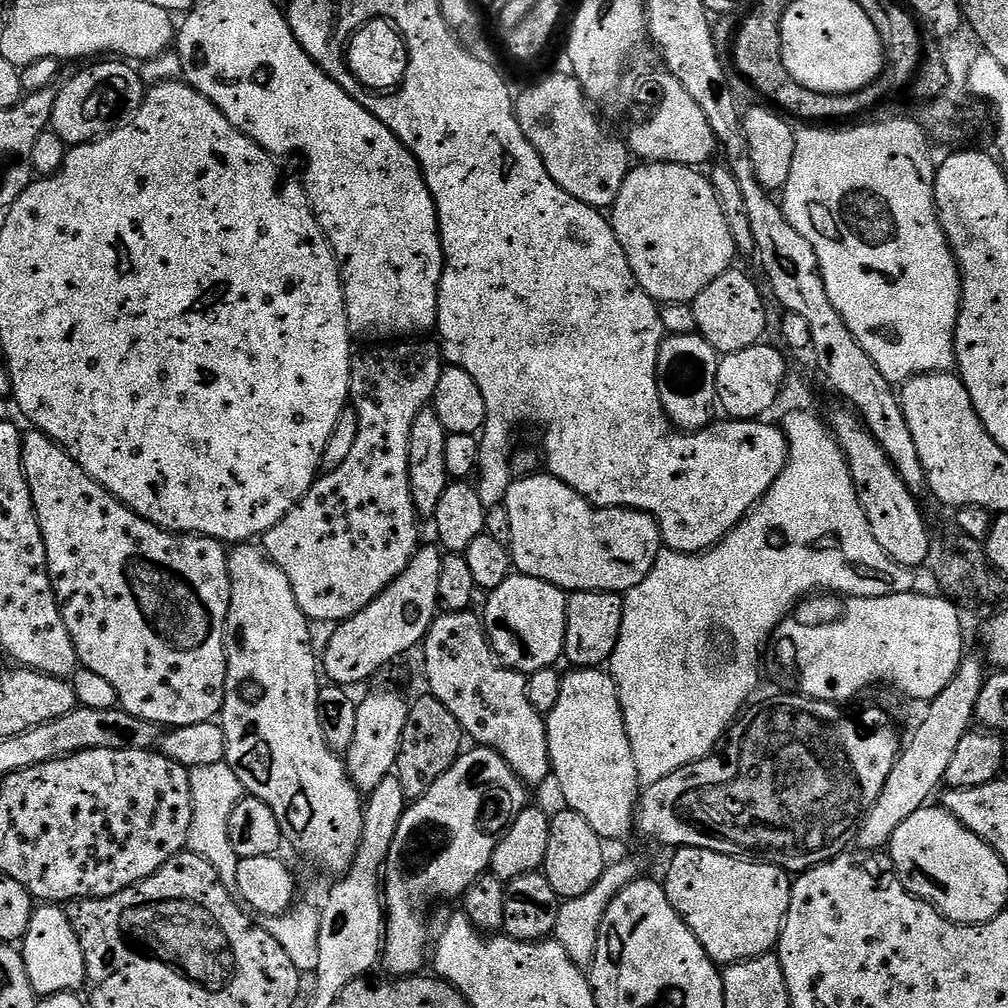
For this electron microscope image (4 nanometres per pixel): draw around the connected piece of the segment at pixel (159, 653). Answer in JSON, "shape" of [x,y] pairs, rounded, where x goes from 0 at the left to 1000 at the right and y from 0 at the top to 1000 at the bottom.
{"shape":[[[28,427],[23,430],[20,442],[22,462],[30,482],[30,490],[34,498],[34,506],[38,514],[40,529],[46,542],[46,558],[48,568],[54,581],[56,596],[60,602],[62,613],[65,617],[65,625],[69,625],[69,633],[73,637],[75,654],[82,662],[93,665],[113,681],[118,701],[123,705],[141,712],[145,716],[153,716],[170,724],[181,720],[192,720],[205,714],[213,715],[222,703],[222,682],[224,681],[224,645],[222,644],[222,622],[228,605],[228,569],[226,568],[226,548],[223,541],[206,532],[188,532],[181,528],[166,528],[148,516],[143,516],[133,506],[129,506],[120,496],[110,492],[108,488],[89,470],[77,462],[73,454],[69,454],[60,441],[55,440],[46,430],[39,427]]]}

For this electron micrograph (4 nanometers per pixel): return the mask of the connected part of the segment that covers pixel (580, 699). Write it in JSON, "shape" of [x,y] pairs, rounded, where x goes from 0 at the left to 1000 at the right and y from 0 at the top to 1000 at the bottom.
{"shape":[[[598,662],[594,663],[573,663],[564,666],[564,671],[561,670],[558,674],[558,688],[554,688],[554,700],[550,700],[550,704],[542,707],[542,717],[544,720],[544,743],[546,744],[546,752],[548,753],[547,769],[552,770],[552,778],[556,781],[556,786],[560,789],[560,794],[566,805],[577,808],[577,812],[581,812],[581,815],[585,815],[585,819],[589,819],[589,823],[595,829],[596,833],[606,835],[606,833],[615,833],[618,829],[623,829],[629,825],[629,811],[631,809],[631,799],[635,793],[637,779],[633,772],[633,764],[629,760],[629,748],[625,744],[625,732],[621,728],[621,720],[619,719],[619,709],[615,703],[615,694],[611,690],[611,679],[607,675],[606,670]]]}

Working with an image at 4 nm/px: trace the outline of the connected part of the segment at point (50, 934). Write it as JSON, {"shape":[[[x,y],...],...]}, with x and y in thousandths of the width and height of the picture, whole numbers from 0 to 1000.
{"shape":[[[44,897],[33,904],[30,919],[22,934],[22,943],[26,966],[37,989],[43,990],[63,984],[78,985],[84,979],[85,950],[81,946],[77,927],[63,900]]]}

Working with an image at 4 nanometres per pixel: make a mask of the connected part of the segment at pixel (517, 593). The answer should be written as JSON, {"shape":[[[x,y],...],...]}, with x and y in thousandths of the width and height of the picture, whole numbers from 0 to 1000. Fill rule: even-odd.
{"shape":[[[509,569],[483,588],[478,614],[480,627],[497,659],[527,669],[557,658],[562,637],[563,591],[559,583],[534,573]]]}

